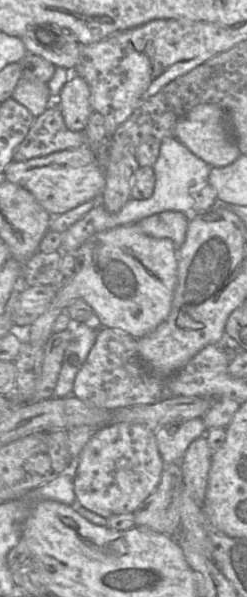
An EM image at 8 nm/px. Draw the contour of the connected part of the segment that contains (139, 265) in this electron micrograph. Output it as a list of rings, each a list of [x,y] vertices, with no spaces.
[[[136,224],[122,225],[94,234],[92,237],[86,240],[77,250],[76,275],[74,276],[72,281],[58,290],[56,296],[54,297],[47,310],[42,315],[40,315],[31,325],[30,342],[32,344],[44,347],[53,333],[53,325],[56,318],[61,313],[66,312],[66,308],[79,299],[87,302],[93,308],[95,314],[100,319],[102,326],[122,330],[136,339],[144,337],[145,335],[152,332],[160,323],[162,323],[170,313],[174,290],[177,283],[177,266],[178,264],[176,259],[176,250],[172,240],[169,238],[151,237],[143,233]]]

